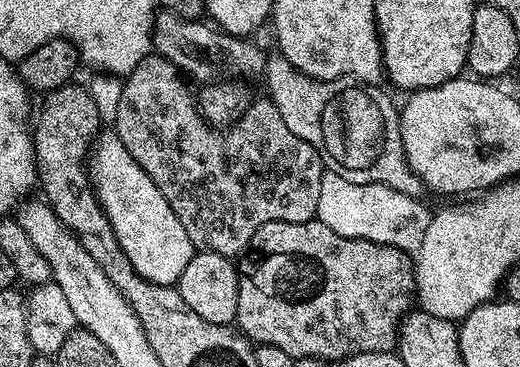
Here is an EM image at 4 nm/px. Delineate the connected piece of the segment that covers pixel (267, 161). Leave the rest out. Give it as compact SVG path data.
M149 53L126 76L123 83L124 88L120 91L120 100L116 103L116 124L114 124L116 136L120 138L122 145L126 145L126 149L130 149L130 157L134 157L134 161L138 161L138 165L142 165L142 169L146 169L146 173L150 173L150 181L154 181L154 185L158 185L158 189L162 189L166 201L170 201L170 209L174 209L174 213L178 213L178 221L182 221L182 226L190 236L193 248L236 257L247 252L256 230L270 221L304 223L307 219L317 218L319 190L322 189L323 175L326 172L324 163L320 159L320 154L306 141L302 141L302 137L294 137L294 133L290 133L290 129L286 129L286 121L282 121L282 113L278 113L276 106L267 98L261 97L257 103L255 100L245 115L232 126L213 129L200 113L197 96L188 88L189 80L185 78L179 68L168 59L164 59L163 56Z

